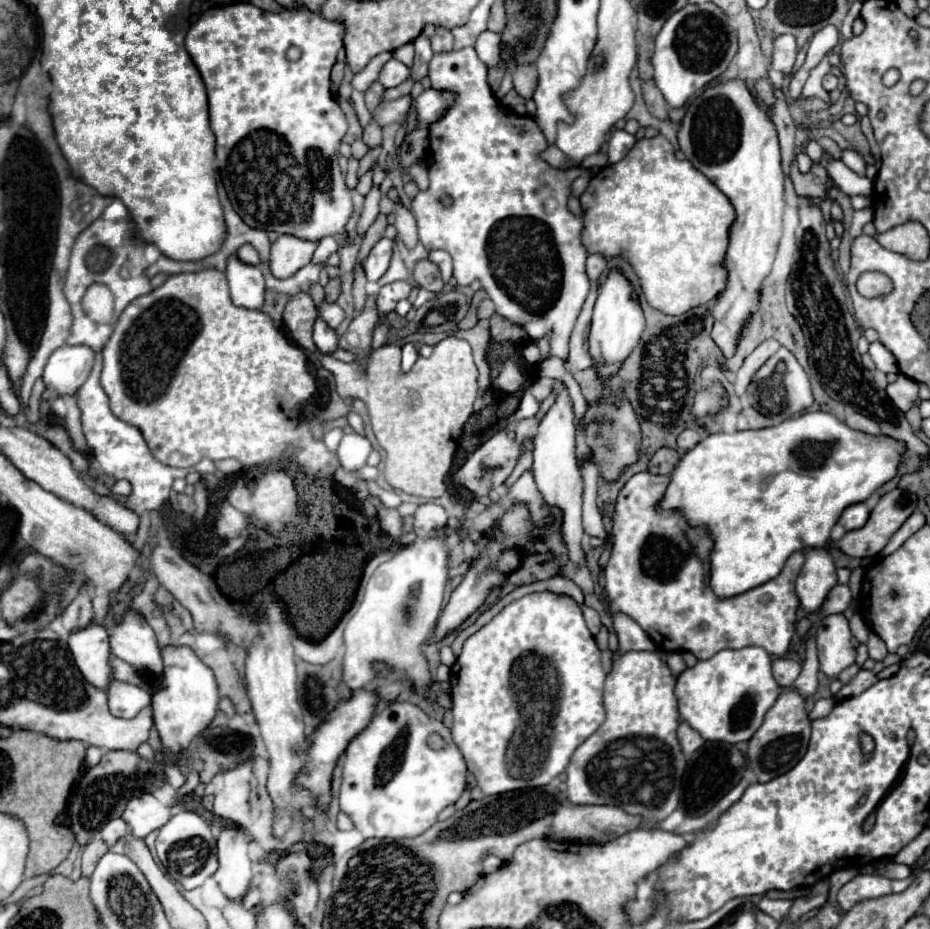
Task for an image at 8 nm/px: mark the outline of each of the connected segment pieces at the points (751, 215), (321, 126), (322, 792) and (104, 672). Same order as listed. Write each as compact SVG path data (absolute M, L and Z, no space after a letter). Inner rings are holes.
M728 80L724 84L704 88L686 108L686 116L678 130L678 144L684 152L686 160L694 164L714 186L718 186L736 208L736 222L730 228L730 246L726 252L726 268L728 268L728 286L718 296L716 306L712 310L716 322L712 330L712 340L720 346L726 358L734 354L736 340L744 328L748 316L758 308L758 288L766 274L772 268L778 242L782 236L782 214L784 214L784 174L780 166L780 146L778 146L777 130L766 108L758 104L754 94L750 92L744 80Z
M234 2L228 6L218 6L210 8L208 12L202 14L202 18L188 30L186 34L186 50L192 56L196 68L202 74L202 80L208 90L208 104L210 104L210 126L216 134L216 158L218 158L218 170L222 176L222 184L228 192L228 198L234 206L234 210L240 214L240 218L250 226L258 230L272 230L278 234L294 234L296 238L306 238L310 242L320 242L326 236L334 236L340 246L350 244L350 238L346 234L346 224L354 212L350 188L344 182L344 176L338 168L336 160L336 148L340 140L346 134L346 116L340 110L338 102L334 100L330 92L330 70L336 62L336 54L342 48L342 36L344 36L344 26L338 22L326 20L322 14L314 14L310 10L282 10L278 14L264 12L254 4L248 2ZM290 46L300 48L300 60L292 62L286 58L286 52Z
M364 688L364 690L358 690L358 692L352 692L352 698L348 702L340 702L326 718L324 724L320 724L314 732L314 742L312 746L308 748L308 764L306 768L298 774L296 782L304 788L310 788L316 798L318 798L318 806L324 810L330 802L330 780L332 780L332 770L334 770L334 764L338 760L338 756L346 750L348 742L358 734L362 732L370 720L372 720L372 712L374 712L374 706L376 706L376 696L370 688Z
M90 624L70 634L68 646L82 676L92 686L106 690L108 684L112 682L110 664L108 664L108 656L110 656L108 630L104 626Z

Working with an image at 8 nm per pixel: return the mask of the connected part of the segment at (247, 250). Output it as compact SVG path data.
M244 244L244 246L238 250L236 256L238 256L242 262L250 264L250 266L258 266L258 264L260 264L260 256L258 256L258 252L256 252L250 244Z

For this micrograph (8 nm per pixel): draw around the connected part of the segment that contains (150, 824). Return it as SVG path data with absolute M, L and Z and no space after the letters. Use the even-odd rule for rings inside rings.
M142 794L128 802L122 820L128 824L128 830L134 834L134 838L146 838L152 830L162 828L172 814L174 808L160 804L152 794Z

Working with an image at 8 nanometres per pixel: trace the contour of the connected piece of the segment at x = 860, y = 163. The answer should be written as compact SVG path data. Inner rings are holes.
M850 148L842 150L842 162L844 162L850 170L854 170L856 174L864 176L864 172L866 172L866 160L864 160L864 156L862 156L858 150L850 150Z

